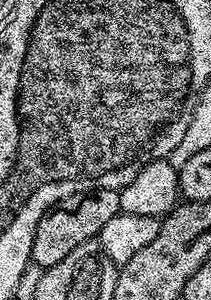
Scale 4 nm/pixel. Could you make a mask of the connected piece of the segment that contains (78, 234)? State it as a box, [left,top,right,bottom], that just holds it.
[31,188,121,268]

